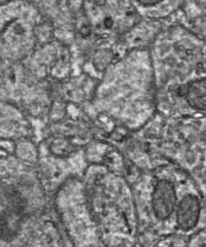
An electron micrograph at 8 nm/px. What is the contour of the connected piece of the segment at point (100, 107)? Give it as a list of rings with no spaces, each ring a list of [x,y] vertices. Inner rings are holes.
[[[149,48],[133,49],[119,61],[113,61],[104,72],[93,68],[87,74],[99,81],[91,100],[78,106],[79,116],[86,117],[95,126],[107,132],[117,126],[135,131],[142,128],[156,113],[154,74]]]

